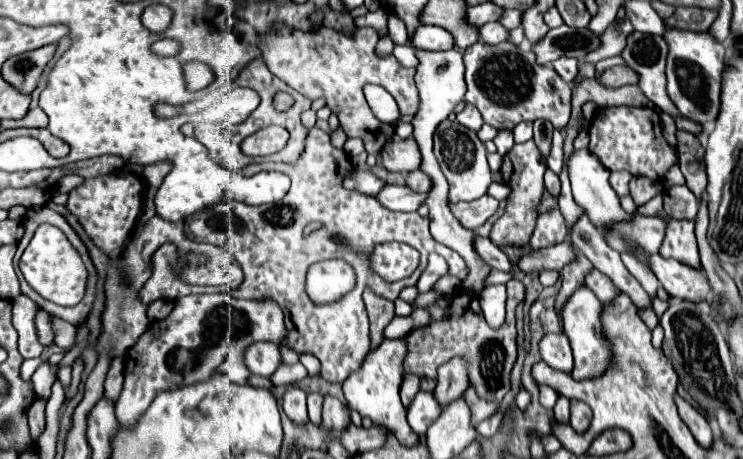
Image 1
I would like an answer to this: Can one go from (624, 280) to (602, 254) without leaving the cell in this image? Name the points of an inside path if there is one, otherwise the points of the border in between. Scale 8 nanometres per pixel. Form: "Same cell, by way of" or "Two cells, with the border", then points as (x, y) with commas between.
Same cell, by way of (610, 266)

